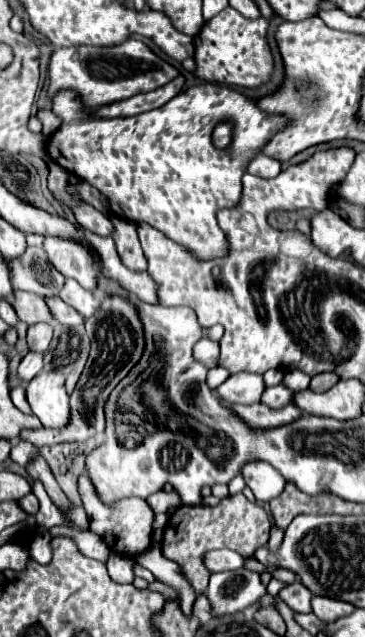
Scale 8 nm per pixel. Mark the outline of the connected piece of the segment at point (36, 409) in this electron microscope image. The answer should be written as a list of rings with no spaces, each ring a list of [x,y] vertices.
[[[58,371],[38,373],[26,385],[26,401],[32,409],[32,415],[36,415],[44,427],[60,429],[70,419],[64,377]]]

